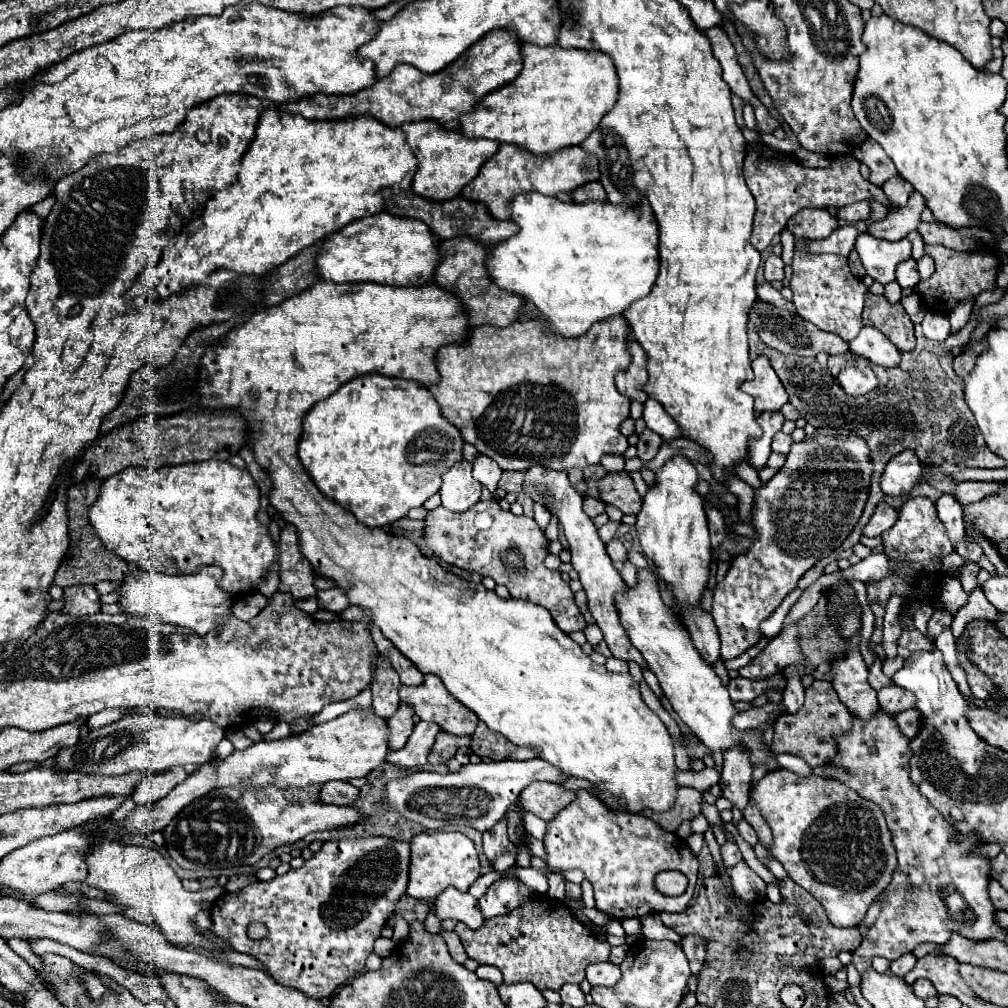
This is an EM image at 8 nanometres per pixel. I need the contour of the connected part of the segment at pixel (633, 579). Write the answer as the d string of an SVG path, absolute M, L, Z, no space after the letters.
M629 561L624 563L623 569L620 574L623 580L629 587L635 587L637 584L637 573L638 569Z

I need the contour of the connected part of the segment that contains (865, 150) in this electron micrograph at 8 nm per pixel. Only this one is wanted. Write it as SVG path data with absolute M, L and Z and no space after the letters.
M868 138L858 152L862 152L862 156L858 156L868 168L870 168L870 182L876 186L882 186L886 180L896 176L896 168L892 164L892 160L888 158L888 154L880 148L880 144L876 144L872 138Z

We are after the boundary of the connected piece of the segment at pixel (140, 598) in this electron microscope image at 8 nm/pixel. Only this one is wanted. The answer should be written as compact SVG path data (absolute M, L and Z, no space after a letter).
M202 566L202 568L198 568L196 574L180 574L180 576L168 576L168 574L146 572L146 570L138 570L138 574L136 574L132 570L128 576L124 576L122 586L118 586L118 590L116 590L116 594L120 596L118 606L122 608L124 614L130 614L130 616L150 616L150 614L156 614L156 616L162 618L162 622L176 624L176 626L186 626L188 630L204 636L204 634L212 632L218 624L222 624L222 618L230 614L232 596L218 586L220 576L222 576L222 572L216 566Z

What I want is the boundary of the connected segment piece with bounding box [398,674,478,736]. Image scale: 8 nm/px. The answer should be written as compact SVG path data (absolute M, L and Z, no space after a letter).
M424 674L420 686L400 684L398 694L400 702L408 704L418 718L436 722L450 734L468 736L478 726L478 716L464 708L464 704L460 704L434 674Z

